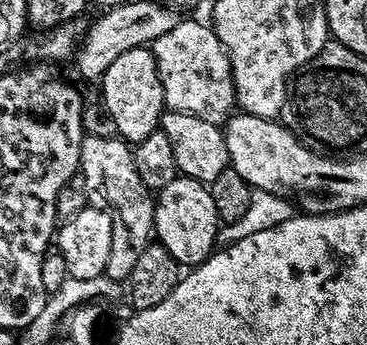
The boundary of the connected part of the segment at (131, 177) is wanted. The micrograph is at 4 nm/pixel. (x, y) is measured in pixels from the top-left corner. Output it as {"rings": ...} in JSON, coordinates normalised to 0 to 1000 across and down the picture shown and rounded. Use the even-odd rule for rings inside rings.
{"rings":[[[322,391],[297,403],[229,394],[215,501],[232,519],[240,597],[286,609],[308,646],[308,696],[297,713],[286,797],[311,814],[343,817],[384,728],[398,722],[417,687],[422,571],[414,551],[401,548],[395,530],[384,530],[384,507],[373,507],[360,423]]]}

